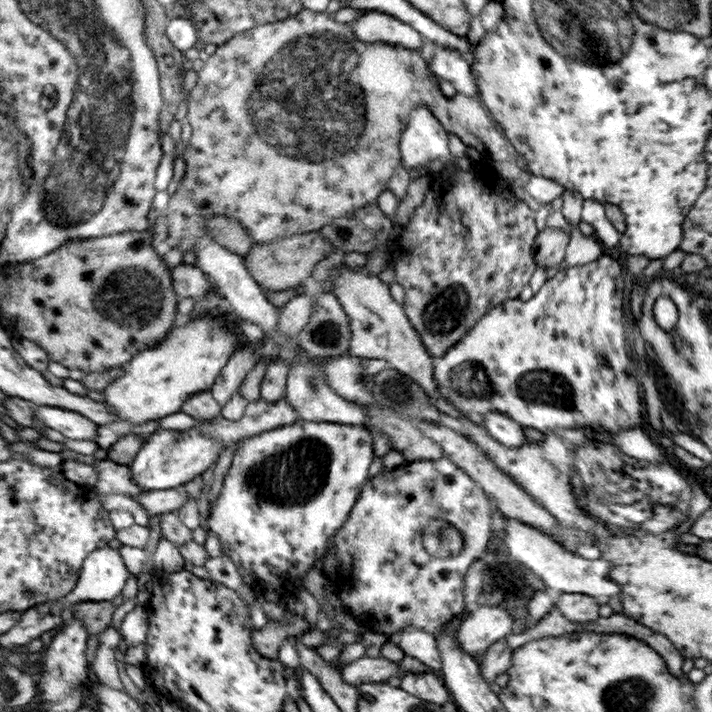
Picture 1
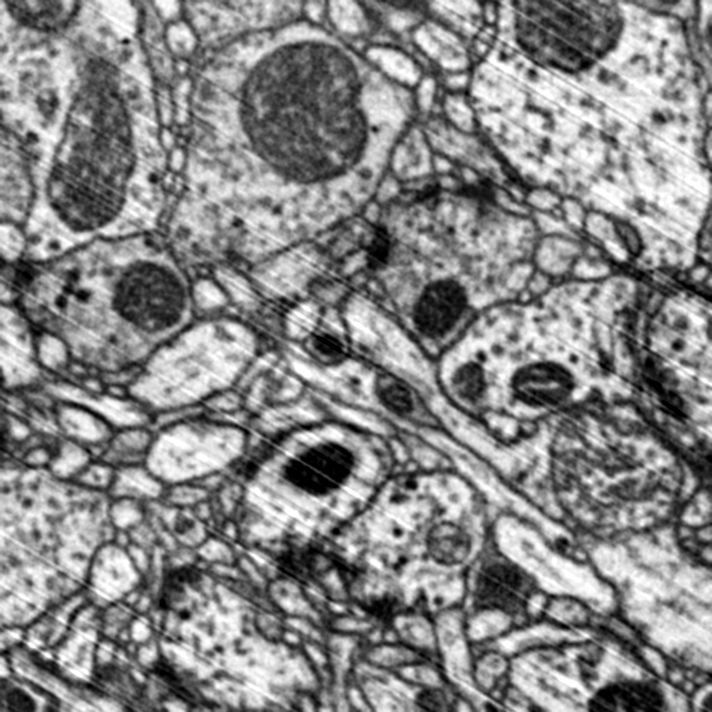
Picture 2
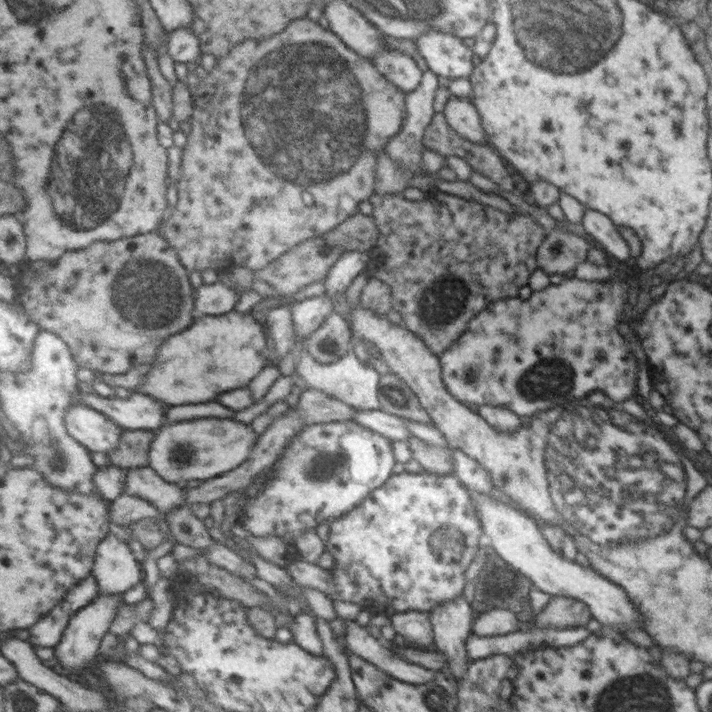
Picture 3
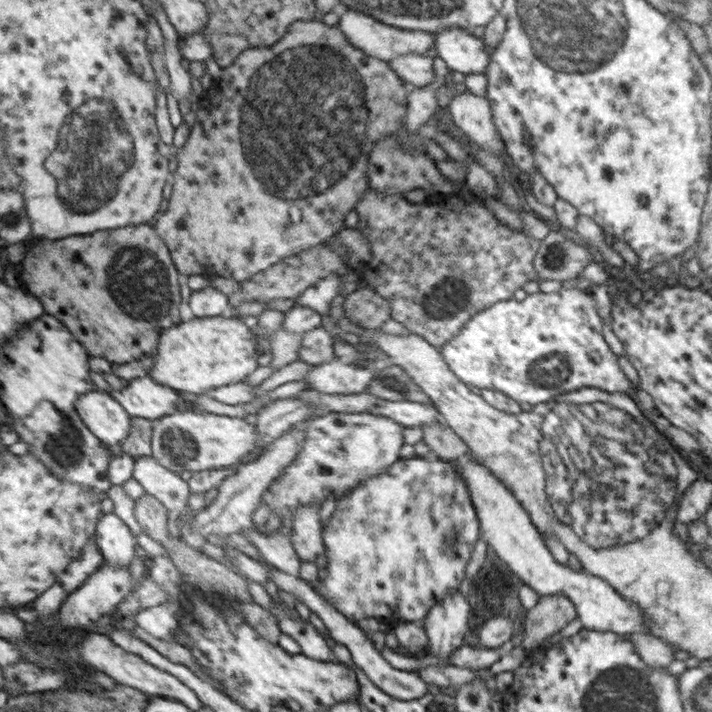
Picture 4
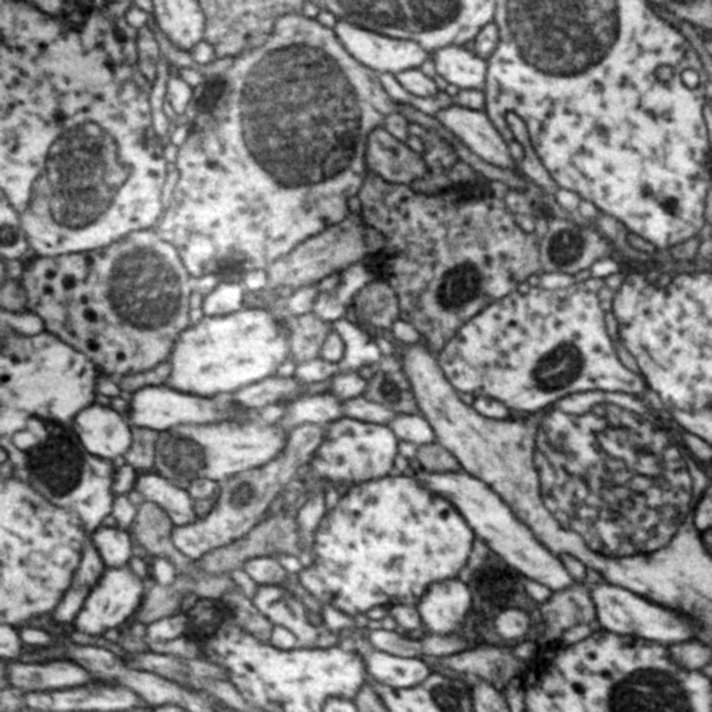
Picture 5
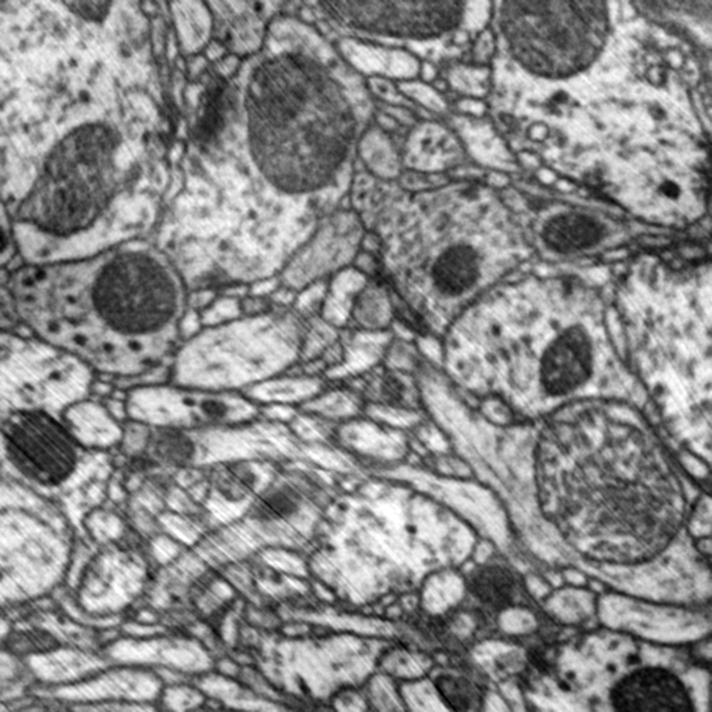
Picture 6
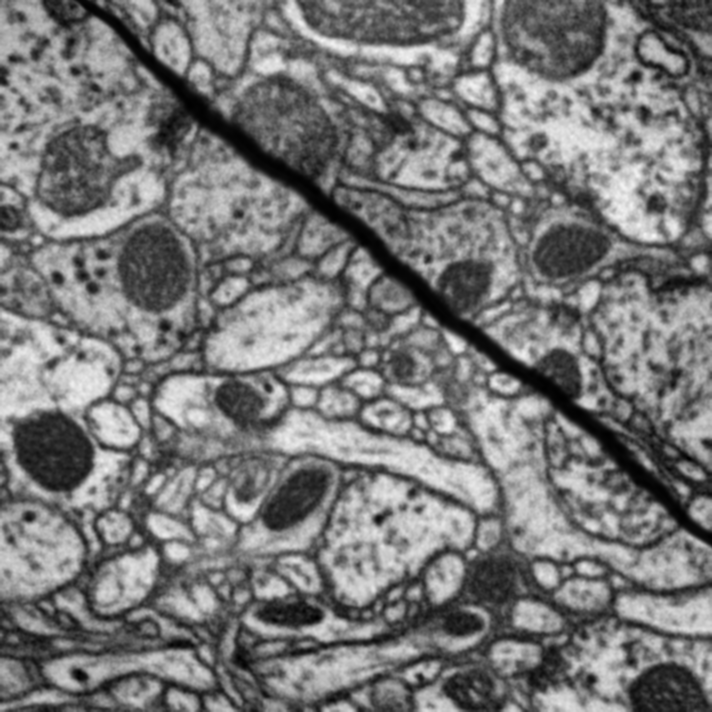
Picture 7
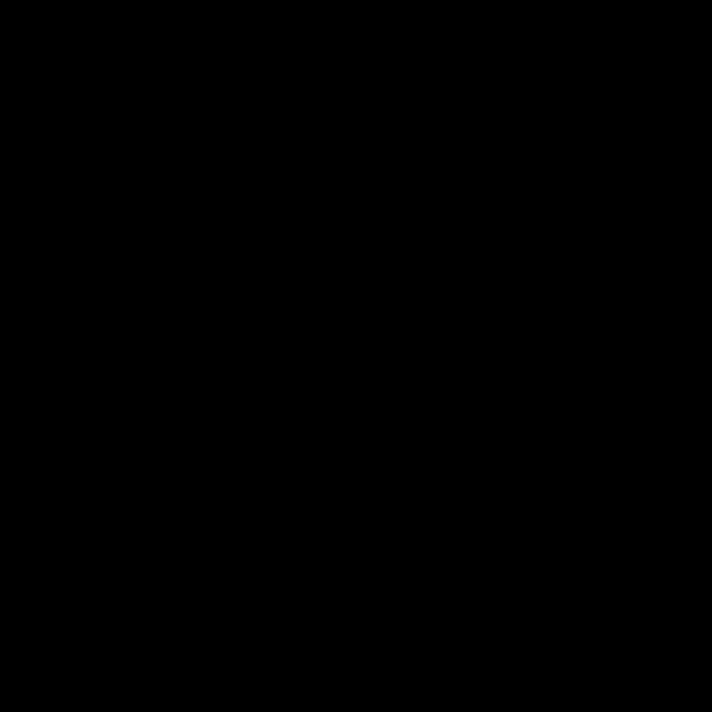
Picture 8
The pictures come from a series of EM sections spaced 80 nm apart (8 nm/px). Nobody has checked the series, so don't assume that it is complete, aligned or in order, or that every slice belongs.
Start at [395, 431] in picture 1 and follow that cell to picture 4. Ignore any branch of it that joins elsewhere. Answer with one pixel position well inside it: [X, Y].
[441, 439]

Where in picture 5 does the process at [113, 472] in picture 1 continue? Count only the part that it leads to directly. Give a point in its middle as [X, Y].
[179, 502]

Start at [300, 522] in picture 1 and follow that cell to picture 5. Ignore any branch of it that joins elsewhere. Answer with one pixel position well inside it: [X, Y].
[353, 451]

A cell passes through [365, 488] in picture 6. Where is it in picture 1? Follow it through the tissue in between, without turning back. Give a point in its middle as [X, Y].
[400, 556]

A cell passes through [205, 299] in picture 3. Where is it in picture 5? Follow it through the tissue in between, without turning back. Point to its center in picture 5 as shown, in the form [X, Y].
[226, 298]

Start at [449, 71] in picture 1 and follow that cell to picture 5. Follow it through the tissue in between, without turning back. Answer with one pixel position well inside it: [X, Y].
[472, 127]

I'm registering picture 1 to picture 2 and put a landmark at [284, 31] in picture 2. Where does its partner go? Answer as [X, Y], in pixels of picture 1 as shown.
[285, 24]

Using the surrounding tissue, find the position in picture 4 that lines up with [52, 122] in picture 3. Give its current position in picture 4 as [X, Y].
[60, 104]

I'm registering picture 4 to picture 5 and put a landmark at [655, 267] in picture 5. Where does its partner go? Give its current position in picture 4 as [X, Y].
[645, 277]

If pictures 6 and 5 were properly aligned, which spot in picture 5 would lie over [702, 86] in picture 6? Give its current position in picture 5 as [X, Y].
[709, 87]

